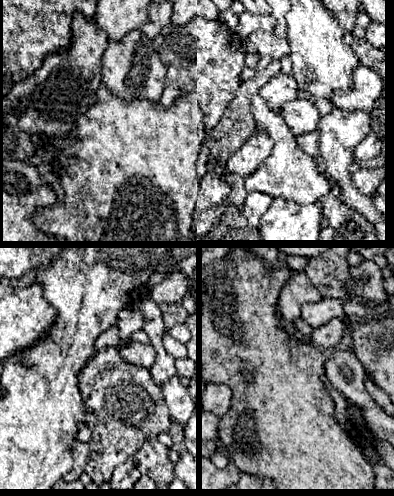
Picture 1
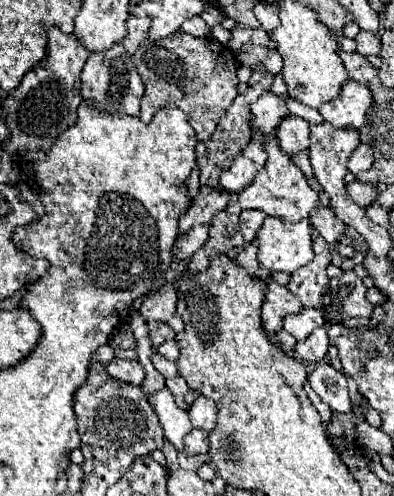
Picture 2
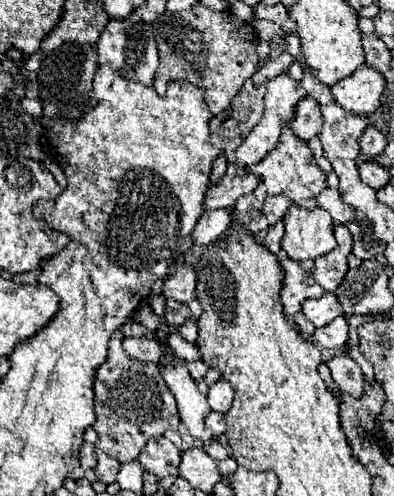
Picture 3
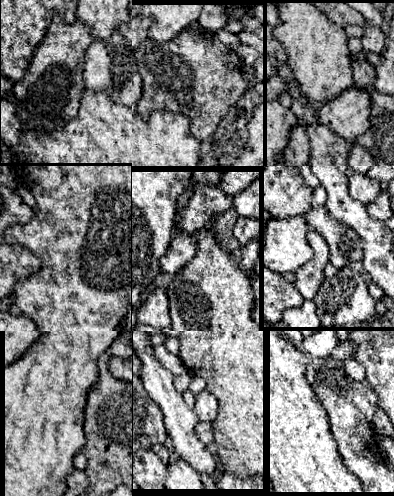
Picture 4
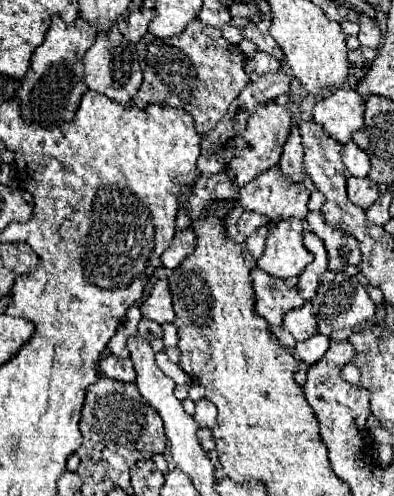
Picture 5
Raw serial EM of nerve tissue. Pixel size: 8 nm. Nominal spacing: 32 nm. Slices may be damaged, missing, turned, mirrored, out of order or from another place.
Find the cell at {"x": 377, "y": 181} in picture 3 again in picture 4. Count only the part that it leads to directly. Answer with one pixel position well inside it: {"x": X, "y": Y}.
{"x": 366, "y": 190}

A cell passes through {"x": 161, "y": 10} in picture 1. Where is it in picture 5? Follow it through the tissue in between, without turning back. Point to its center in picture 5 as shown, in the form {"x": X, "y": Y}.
{"x": 137, "y": 22}

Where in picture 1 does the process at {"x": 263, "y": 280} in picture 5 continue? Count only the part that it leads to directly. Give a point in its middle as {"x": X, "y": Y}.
{"x": 299, "y": 291}

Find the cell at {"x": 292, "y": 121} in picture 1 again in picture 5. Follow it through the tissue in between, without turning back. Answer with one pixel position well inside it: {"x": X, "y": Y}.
{"x": 292, "y": 158}

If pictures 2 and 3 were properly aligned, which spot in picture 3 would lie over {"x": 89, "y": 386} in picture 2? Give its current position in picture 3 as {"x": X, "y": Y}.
{"x": 107, "y": 363}

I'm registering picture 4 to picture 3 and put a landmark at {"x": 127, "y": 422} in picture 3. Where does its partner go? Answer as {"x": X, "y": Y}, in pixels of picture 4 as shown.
{"x": 117, "y": 444}

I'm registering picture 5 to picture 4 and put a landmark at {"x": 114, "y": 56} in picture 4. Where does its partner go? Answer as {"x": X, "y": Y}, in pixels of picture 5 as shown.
{"x": 114, "y": 59}

